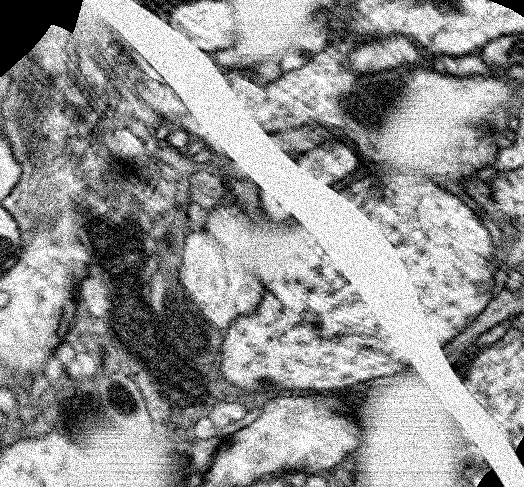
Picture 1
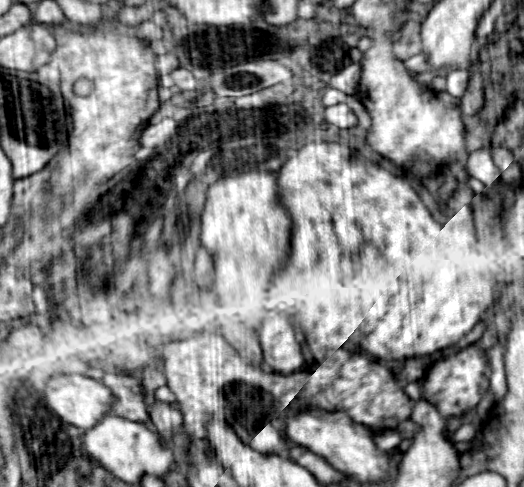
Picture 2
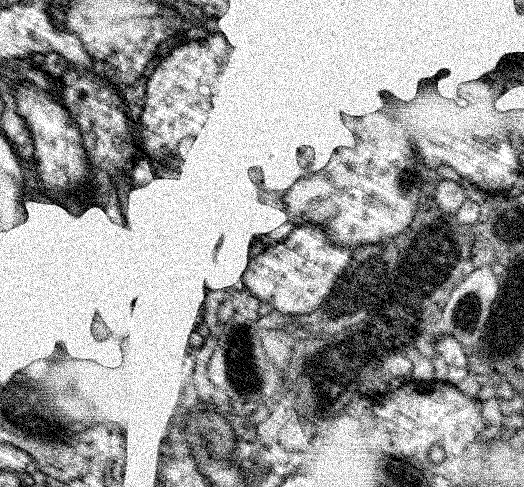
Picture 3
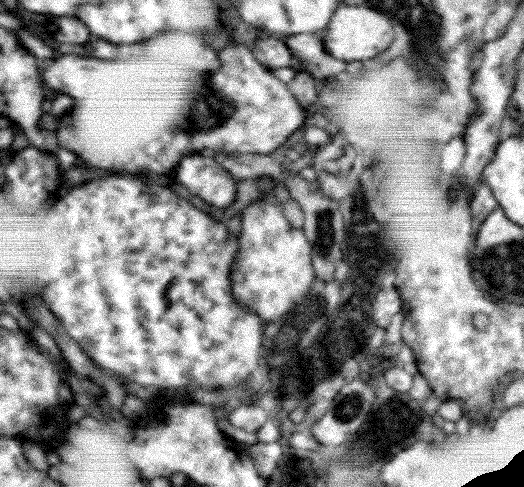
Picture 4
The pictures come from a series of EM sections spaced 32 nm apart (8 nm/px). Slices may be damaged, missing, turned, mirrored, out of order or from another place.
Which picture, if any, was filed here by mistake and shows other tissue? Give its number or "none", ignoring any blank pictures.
none

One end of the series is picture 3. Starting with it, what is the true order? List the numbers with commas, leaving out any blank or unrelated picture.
3, 1, 2, 4

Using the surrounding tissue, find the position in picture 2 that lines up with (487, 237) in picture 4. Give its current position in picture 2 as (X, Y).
(38, 157)

